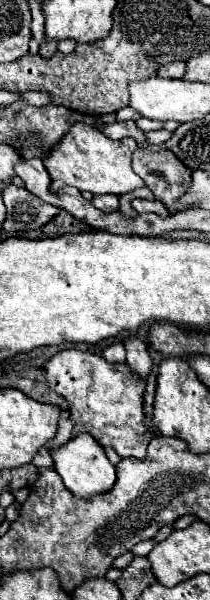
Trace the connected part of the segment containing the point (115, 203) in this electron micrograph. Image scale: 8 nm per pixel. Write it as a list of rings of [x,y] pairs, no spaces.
[[[111,194],[93,196],[91,204],[93,204],[97,210],[103,210],[103,212],[115,212],[115,210],[119,210],[119,198],[117,198],[117,196],[111,196]]]

